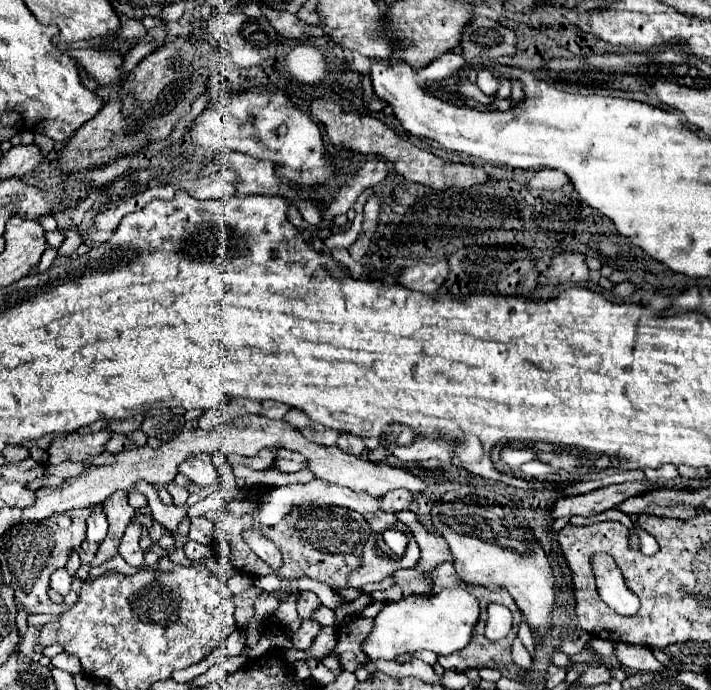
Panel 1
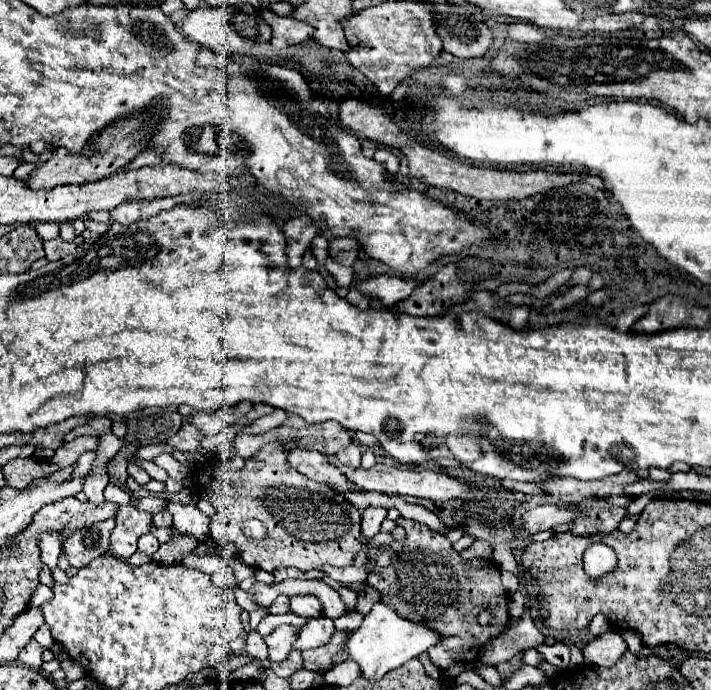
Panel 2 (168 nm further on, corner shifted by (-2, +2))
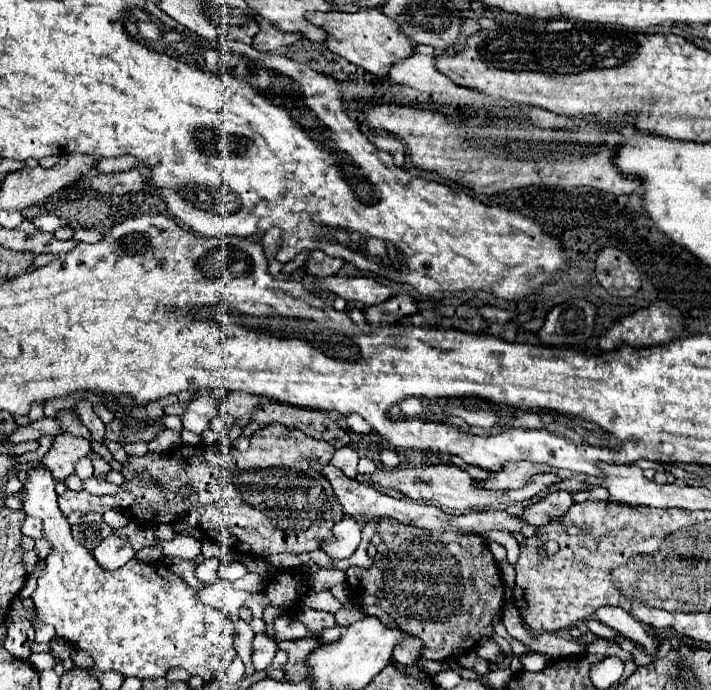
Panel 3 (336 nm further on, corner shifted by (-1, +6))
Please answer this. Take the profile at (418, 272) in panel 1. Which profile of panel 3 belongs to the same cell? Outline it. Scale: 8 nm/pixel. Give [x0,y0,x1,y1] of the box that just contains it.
[317,276,391,304]

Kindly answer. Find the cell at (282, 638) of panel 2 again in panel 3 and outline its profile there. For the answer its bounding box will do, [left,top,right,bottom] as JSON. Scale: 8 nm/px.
[251,634,277,672]

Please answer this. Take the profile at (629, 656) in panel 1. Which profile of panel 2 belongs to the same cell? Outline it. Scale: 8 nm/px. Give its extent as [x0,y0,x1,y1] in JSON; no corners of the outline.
[582,630,628,668]

